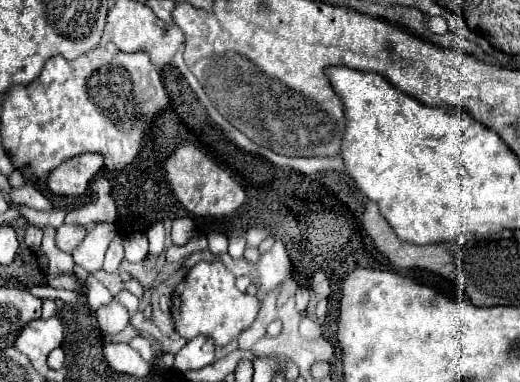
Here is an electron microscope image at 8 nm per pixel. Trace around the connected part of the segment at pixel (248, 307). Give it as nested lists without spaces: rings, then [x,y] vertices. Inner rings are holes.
[[[219,260],[197,262],[171,296],[171,316],[175,322],[175,330],[187,340],[199,334],[209,336],[215,340],[215,346],[225,346],[245,328],[249,328],[259,308],[261,300],[253,294],[237,290],[235,276]]]

